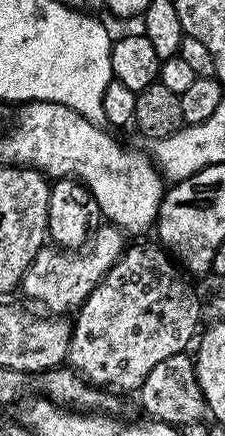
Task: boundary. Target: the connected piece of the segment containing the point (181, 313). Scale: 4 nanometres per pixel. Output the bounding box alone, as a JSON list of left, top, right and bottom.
[68,245,199,392]

